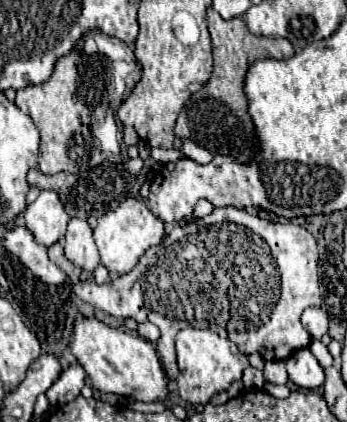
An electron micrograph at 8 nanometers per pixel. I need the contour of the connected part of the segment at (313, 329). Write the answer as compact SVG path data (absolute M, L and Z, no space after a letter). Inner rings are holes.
M310 307L302 313L302 325L314 339L320 339L328 332L328 315L320 307Z

